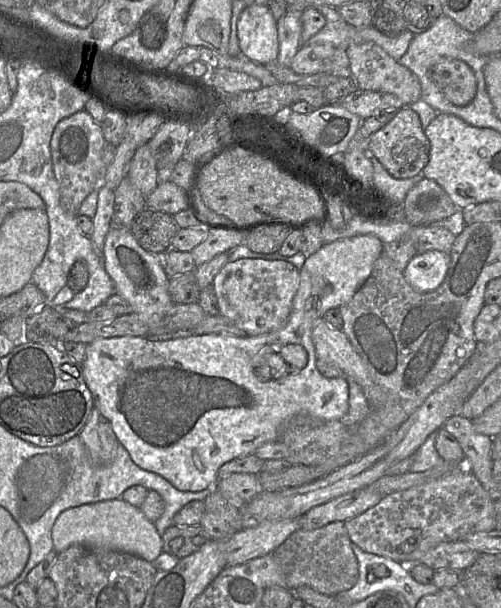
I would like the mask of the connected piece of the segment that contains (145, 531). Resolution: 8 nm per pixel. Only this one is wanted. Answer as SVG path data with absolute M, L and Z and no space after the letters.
M122 498L84 504L63 511L52 528L53 549L60 553L72 545L82 545L93 552L117 551L138 556L153 563L163 552L162 537L156 530L154 522L144 515L142 510Z

